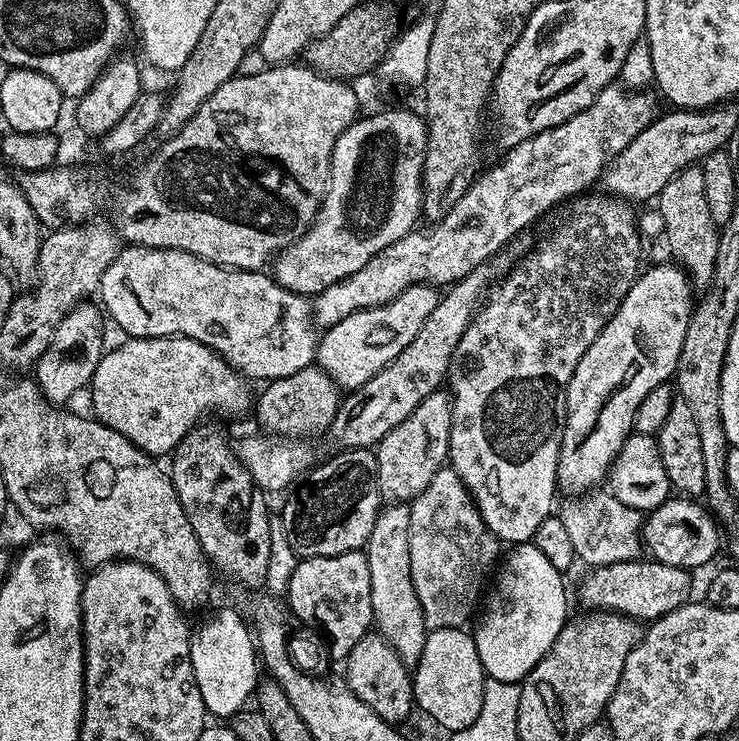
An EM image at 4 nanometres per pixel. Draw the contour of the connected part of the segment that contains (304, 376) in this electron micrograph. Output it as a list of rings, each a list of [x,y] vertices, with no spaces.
[[[318,366],[273,380],[265,388],[268,389],[261,396],[259,393],[255,401],[254,413],[264,427],[261,429],[273,438],[312,438],[315,432],[327,433],[340,409],[341,389]]]

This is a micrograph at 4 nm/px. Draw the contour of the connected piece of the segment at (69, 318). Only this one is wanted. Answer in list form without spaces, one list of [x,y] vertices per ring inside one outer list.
[[[81,302],[77,308],[66,314],[66,318],[62,318],[62,322],[58,322],[58,330],[54,330],[50,346],[46,346],[46,350],[34,365],[34,379],[40,394],[52,406],[67,405],[67,400],[79,388],[87,389],[92,383],[92,375],[98,362],[104,357],[105,321],[102,319],[101,309],[95,303],[94,305],[88,303],[92,302]]]

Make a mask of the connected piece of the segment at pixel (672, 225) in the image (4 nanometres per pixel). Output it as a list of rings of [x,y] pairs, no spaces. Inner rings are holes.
[[[686,167],[674,178],[670,178],[670,182],[666,182],[666,186],[660,191],[658,203],[664,232],[666,237],[668,236],[668,248],[672,251],[671,259],[688,273],[693,289],[707,289],[714,278],[714,266],[718,262],[720,228],[714,222],[714,218],[710,218],[700,167]]]

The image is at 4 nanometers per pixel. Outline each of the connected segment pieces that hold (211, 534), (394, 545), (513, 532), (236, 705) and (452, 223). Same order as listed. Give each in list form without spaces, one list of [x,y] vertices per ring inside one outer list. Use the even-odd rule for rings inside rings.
[[[204,427],[193,428],[176,447],[171,457],[172,485],[209,561],[230,579],[248,588],[263,589],[270,570],[270,509],[265,493],[257,489],[227,438]]]
[[[389,503],[374,522],[366,545],[370,566],[370,606],[372,618],[380,635],[394,646],[398,658],[414,666],[422,658],[422,646],[426,646],[429,634],[424,611],[420,608],[414,582],[410,578],[410,507],[408,504]]]
[[[592,194],[581,195],[575,201],[577,204],[573,206],[572,213],[565,218],[564,224],[558,225],[553,230],[552,236],[546,237],[521,264],[519,261],[499,281],[500,289],[496,293],[493,291],[483,301],[482,307],[468,323],[468,329],[462,334],[462,338],[450,358],[446,388],[452,393],[452,425],[448,439],[447,463],[468,487],[472,501],[476,503],[482,514],[482,522],[486,522],[486,526],[495,534],[497,540],[508,546],[529,543],[535,537],[538,526],[542,526],[542,522],[546,522],[546,518],[553,515],[554,505],[557,503],[556,492],[558,493],[556,471],[562,446],[562,434],[568,417],[568,393],[566,391],[568,383],[570,378],[574,378],[574,370],[578,366],[578,362],[582,362],[582,354],[586,354],[586,350],[590,350],[594,338],[598,338],[598,334],[604,329],[606,322],[610,322],[610,318],[616,313],[628,291],[632,289],[632,283],[636,281],[642,268],[642,263],[640,264],[640,240],[642,241],[642,238],[638,233],[638,212],[632,209],[635,207],[629,201],[623,200],[621,196],[588,195]]]
[[[232,608],[218,611],[208,622],[189,637],[191,642],[191,666],[204,709],[209,715],[230,718],[245,707],[255,693],[260,670],[258,652],[251,629]]]
[[[616,82],[607,84],[586,110],[574,114],[574,118],[570,118],[565,124],[540,132],[531,140],[523,140],[521,144],[507,149],[503,153],[504,161],[494,165],[489,172],[483,171],[477,175],[466,194],[462,194],[462,198],[454,202],[452,209],[429,227],[432,228],[429,232],[414,230],[390,242],[390,246],[374,254],[374,258],[370,258],[370,262],[366,262],[362,270],[322,289],[311,301],[313,321],[321,329],[327,330],[342,322],[342,318],[350,318],[350,314],[390,302],[398,294],[405,292],[411,284],[451,286],[466,274],[470,274],[470,270],[474,270],[479,264],[487,264],[501,249],[508,246],[523,228],[530,227],[543,212],[550,211],[567,196],[575,197],[591,189],[588,187],[603,177],[608,165],[618,158],[618,154],[622,154],[622,150],[626,150],[626,146],[634,142],[636,135],[646,130],[646,126],[650,126],[656,119],[656,104],[644,95],[648,94],[633,94],[627,87]]]

